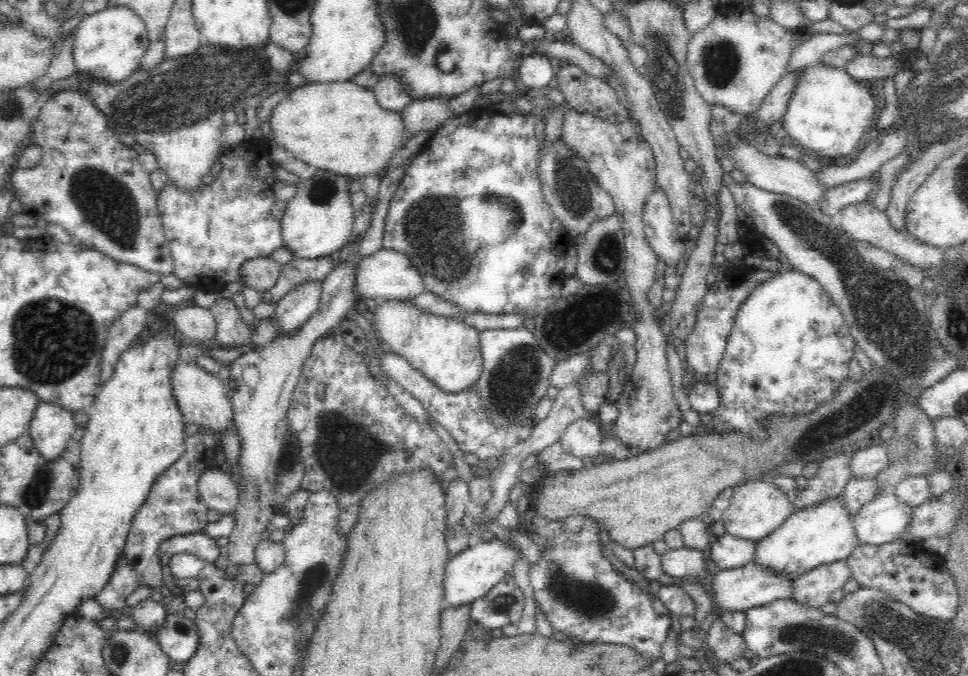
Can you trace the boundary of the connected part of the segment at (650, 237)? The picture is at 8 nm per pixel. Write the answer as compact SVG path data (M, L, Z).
M658 188L654 190L654 192L646 198L642 218L646 240L648 240L651 250L660 261L660 267L675 267L683 257L685 244L684 238L682 238L675 228L670 201L662 189Z

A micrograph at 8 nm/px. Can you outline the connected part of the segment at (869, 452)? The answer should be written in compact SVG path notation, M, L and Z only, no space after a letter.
M877 442L869 447L862 446L851 456L849 467L852 479L873 478L884 467L889 467L885 443Z

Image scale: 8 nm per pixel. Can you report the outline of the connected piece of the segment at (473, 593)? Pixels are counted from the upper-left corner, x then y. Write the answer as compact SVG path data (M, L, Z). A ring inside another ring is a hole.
M496 537L486 542L476 540L470 547L446 562L443 578L444 603L450 606L462 606L480 599L493 586L500 583L506 573L512 573L514 563L520 558L520 554L518 546L500 541Z

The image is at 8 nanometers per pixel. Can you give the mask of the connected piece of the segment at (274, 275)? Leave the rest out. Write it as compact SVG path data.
M270 256L257 257L244 262L239 271L239 281L258 293L265 293L277 284L281 271L282 265L277 264Z

